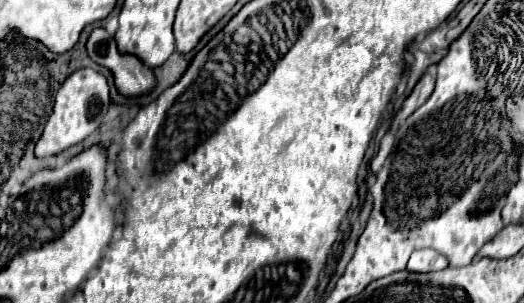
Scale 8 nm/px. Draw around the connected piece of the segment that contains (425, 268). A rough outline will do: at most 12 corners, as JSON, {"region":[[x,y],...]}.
{"region":[[432,249],[414,251],[412,273],[432,273],[448,267],[448,259]]}

